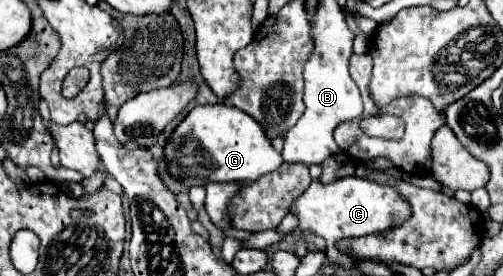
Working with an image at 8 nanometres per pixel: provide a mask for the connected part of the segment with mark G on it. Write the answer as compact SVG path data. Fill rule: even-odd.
M228 103L194 107L168 139L164 153L170 173L186 187L208 185L210 181L256 181L276 171L284 161L260 123Z

